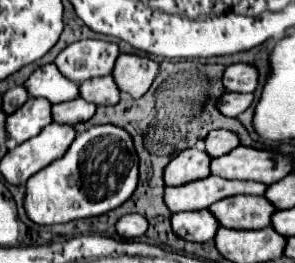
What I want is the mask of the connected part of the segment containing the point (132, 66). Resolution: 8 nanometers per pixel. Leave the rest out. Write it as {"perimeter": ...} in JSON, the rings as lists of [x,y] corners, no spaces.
{"perimeter":[[[121,54],[119,60],[115,60],[111,76],[121,92],[131,94],[133,98],[141,98],[153,84],[157,72],[159,64],[151,58],[137,54]]]}

